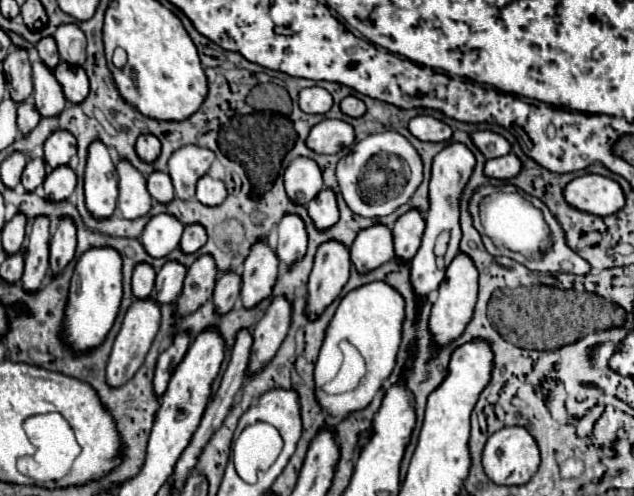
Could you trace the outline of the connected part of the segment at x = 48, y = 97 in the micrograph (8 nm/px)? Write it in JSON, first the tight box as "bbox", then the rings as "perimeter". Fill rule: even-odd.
{"bbox":[34,62,66,116],"perimeter":[[[34,62],[34,102],[42,116],[56,116],[64,110],[66,98],[54,72],[42,62]]]}

